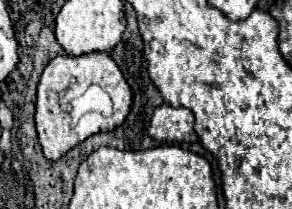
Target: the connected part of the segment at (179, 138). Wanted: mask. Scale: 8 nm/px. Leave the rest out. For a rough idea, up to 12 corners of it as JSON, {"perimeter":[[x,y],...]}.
{"perimeter":[[163,103],[153,113],[155,141],[193,143],[193,113]]}

